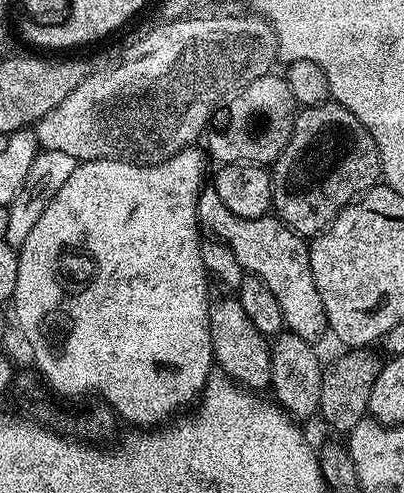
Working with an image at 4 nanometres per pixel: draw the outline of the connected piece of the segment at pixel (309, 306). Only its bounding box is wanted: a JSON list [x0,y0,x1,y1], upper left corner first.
[197,187,329,343]

